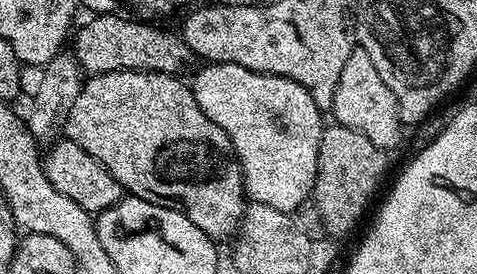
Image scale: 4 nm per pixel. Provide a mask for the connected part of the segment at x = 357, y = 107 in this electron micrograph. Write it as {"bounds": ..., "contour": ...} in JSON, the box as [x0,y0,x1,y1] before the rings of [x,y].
{"bounds":[330,45,402,149],"contour":[[[359,45],[353,46],[350,57],[346,57],[342,65],[342,77],[338,77],[338,85],[334,89],[330,114],[336,118],[333,120],[339,126],[362,133],[366,141],[382,149],[389,149],[388,147],[394,146],[400,139],[402,124],[398,113],[398,101],[394,93],[390,93],[386,81],[382,81],[374,61],[370,61],[370,53],[366,53],[366,49]]]}

